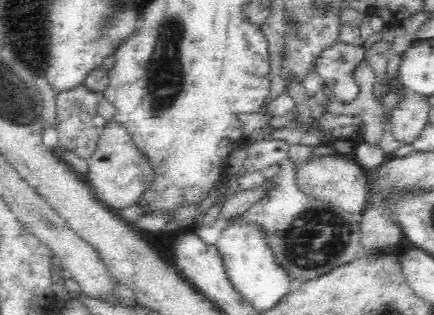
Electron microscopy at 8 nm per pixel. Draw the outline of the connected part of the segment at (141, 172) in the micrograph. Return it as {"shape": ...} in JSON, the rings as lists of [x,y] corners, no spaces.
{"shape":[[[110,119],[102,127],[98,147],[87,160],[88,173],[86,183],[91,188],[95,198],[109,210],[117,212],[119,209],[133,205],[142,193],[144,184],[150,179],[151,171],[141,158],[130,139],[130,134],[120,121]]]}

